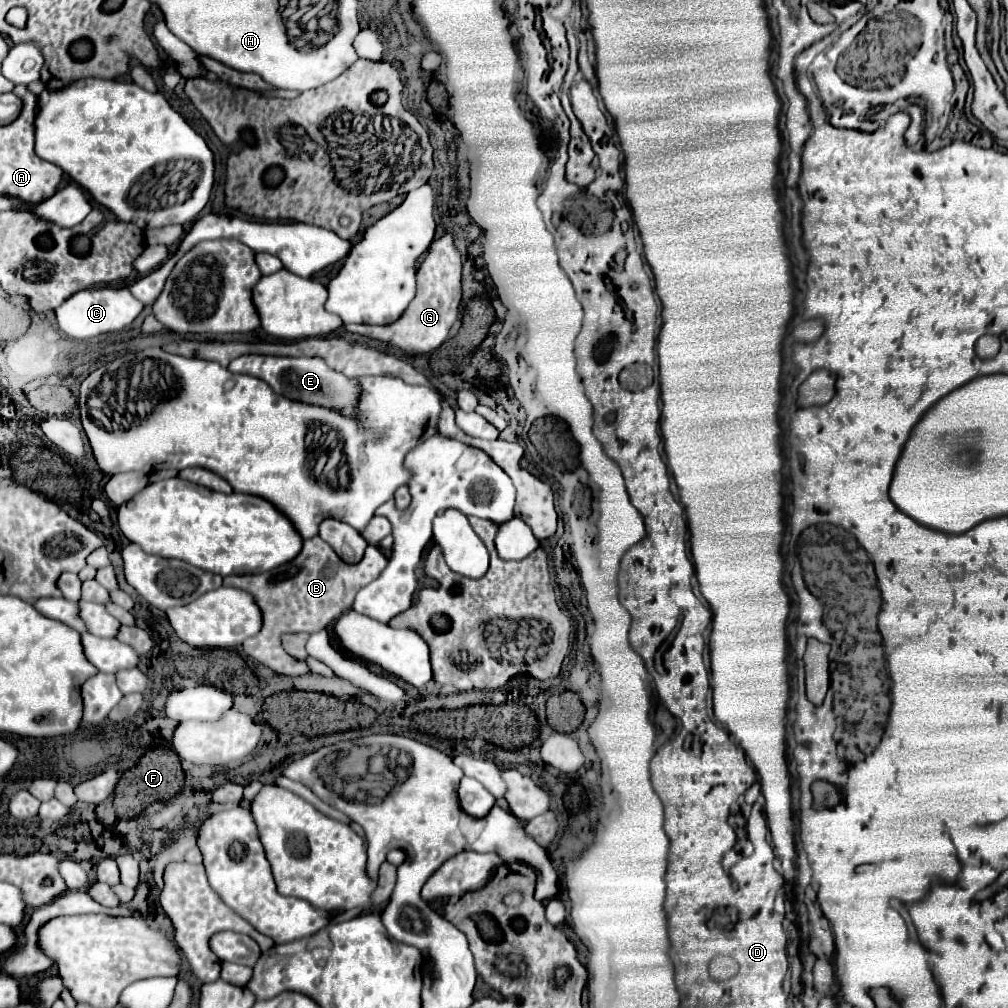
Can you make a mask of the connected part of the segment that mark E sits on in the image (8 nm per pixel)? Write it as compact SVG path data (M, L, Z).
M247 354L239 356L229 364L229 370L235 374L249 374L265 380L275 394L313 404L313 406L329 406L329 410L343 412L349 418L355 418L355 402L359 402L359 382L357 378L347 378L337 370L331 370L327 362L321 358L283 358L283 356L259 356Z

